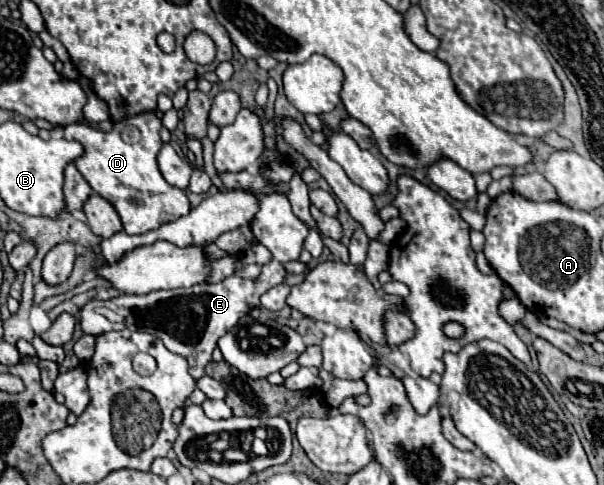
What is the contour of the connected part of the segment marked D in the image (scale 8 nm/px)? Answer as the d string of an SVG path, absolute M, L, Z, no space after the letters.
M153 110L113 122L109 132L95 126L65 126L63 138L79 142L85 150L73 164L91 184L91 188L115 206L127 234L157 230L161 224L165 224L165 218L167 222L173 222L191 210L185 192L167 184L157 166L157 152L163 144L159 138L159 128L161 120Z

